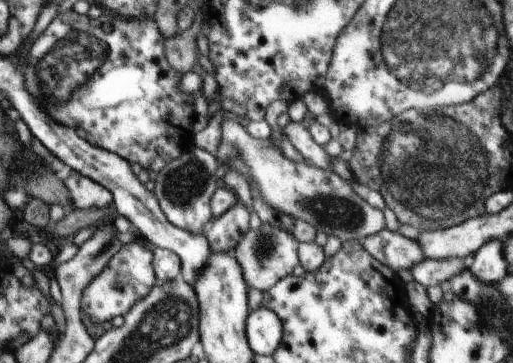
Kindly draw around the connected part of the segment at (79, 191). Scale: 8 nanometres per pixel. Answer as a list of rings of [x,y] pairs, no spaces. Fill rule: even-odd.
[[[71,171],[70,176],[64,176],[65,185],[69,188],[71,193],[70,199],[72,200],[71,207],[73,208],[82,208],[83,210],[87,209],[108,209],[110,204],[113,201],[112,193],[108,191],[105,187],[102,187],[99,183],[96,183],[93,179],[83,176]]]

